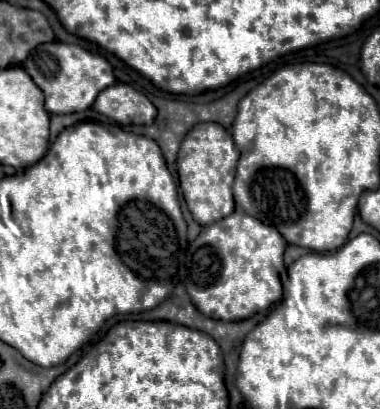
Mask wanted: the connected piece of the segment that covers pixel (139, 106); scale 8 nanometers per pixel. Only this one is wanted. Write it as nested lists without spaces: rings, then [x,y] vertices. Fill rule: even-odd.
[[[115,83],[101,91],[93,109],[119,125],[151,125],[157,117],[155,105],[127,83]]]

